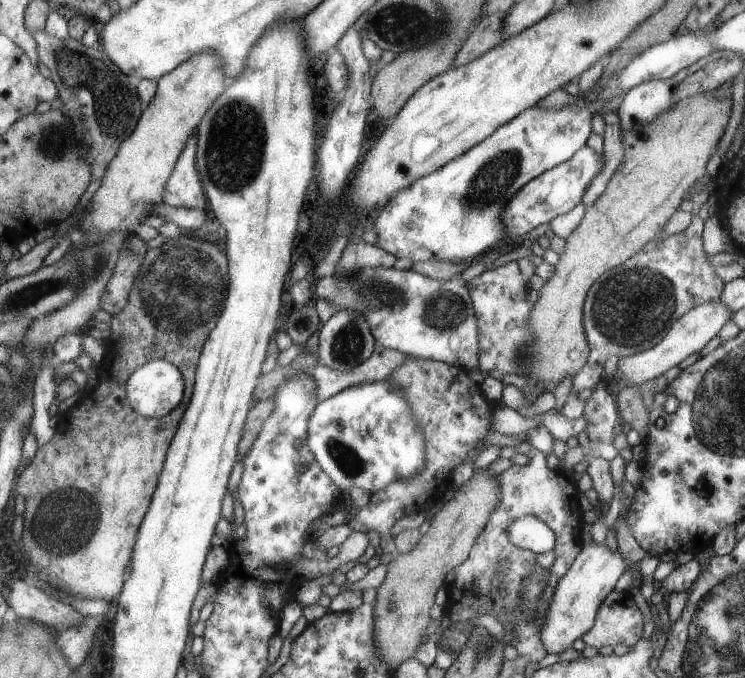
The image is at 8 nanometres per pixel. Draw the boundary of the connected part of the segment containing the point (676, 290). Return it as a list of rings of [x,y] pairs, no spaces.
[[[693,212],[690,222],[683,231],[655,238],[650,245],[618,267],[602,272],[593,286],[587,290],[582,304],[582,324],[590,350],[586,363],[572,377],[571,394],[577,394],[581,389],[590,389],[599,378],[603,377],[602,364],[608,356],[617,356],[620,359],[654,347],[665,338],[672,324],[691,308],[719,300],[725,282],[715,274],[709,263],[710,256],[702,247],[703,224],[704,221]]]

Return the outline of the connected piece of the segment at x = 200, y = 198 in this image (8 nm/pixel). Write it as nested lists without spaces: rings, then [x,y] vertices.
[[[193,136],[187,140],[186,146],[174,164],[170,178],[167,179],[163,202],[169,206],[188,209],[207,208],[201,181],[195,168],[195,140]]]

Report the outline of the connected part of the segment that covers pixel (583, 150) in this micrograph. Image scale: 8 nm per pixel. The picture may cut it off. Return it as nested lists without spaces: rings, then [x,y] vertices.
[[[585,144],[570,159],[531,179],[506,203],[505,210],[502,212],[502,220],[507,230],[503,242],[520,241],[539,224],[549,224],[555,216],[562,215],[573,208],[580,202],[581,195],[589,181],[603,165],[601,158]]]

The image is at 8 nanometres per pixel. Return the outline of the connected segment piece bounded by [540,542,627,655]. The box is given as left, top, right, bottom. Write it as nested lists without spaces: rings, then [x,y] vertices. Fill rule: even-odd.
[[[594,542],[579,551],[570,570],[558,580],[554,594],[541,616],[540,639],[547,653],[561,654],[571,647],[576,638],[581,639],[594,626],[594,616],[597,615],[602,600],[613,591],[615,581],[626,570],[618,548],[613,554],[605,546]]]

